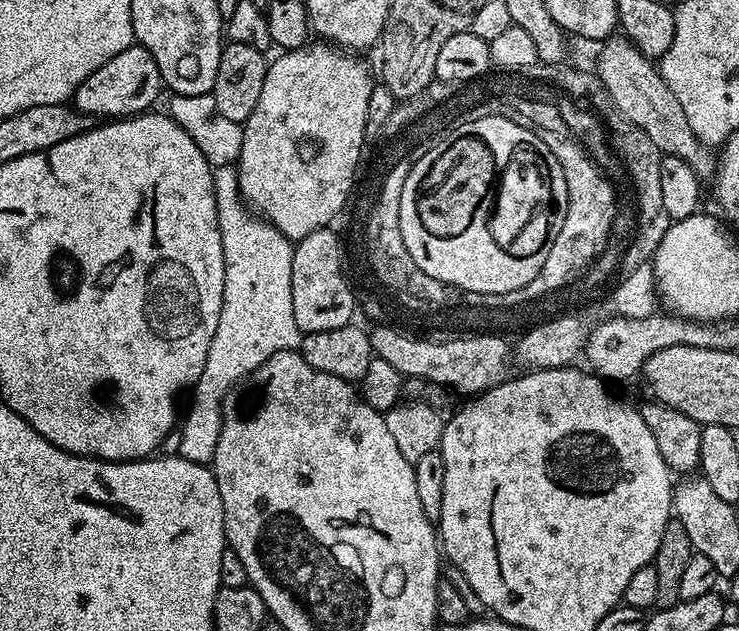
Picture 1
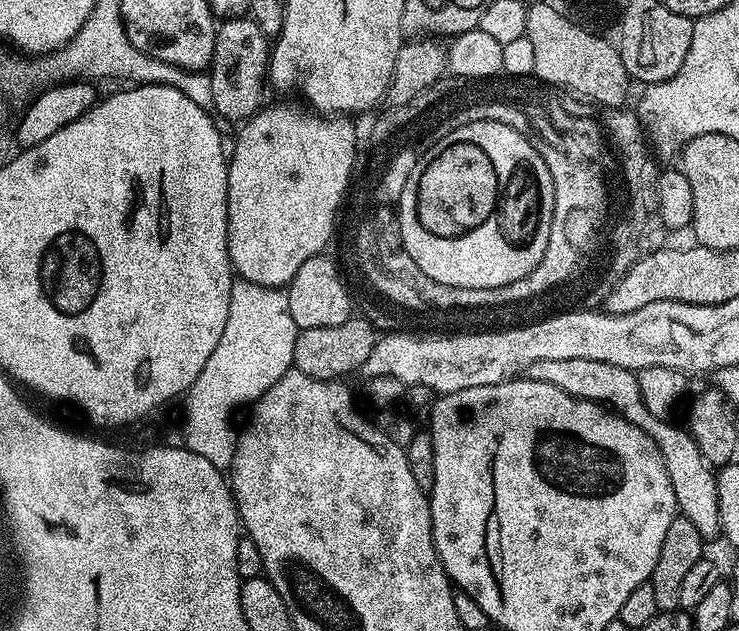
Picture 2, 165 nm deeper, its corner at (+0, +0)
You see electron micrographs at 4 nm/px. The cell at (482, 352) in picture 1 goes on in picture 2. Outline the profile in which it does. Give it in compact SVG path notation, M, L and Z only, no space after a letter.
M549 358L529 364L526 376L530 380L546 382L576 400L599 404L641 428L658 446L658 454L662 454L662 462L670 474L670 486L674 486L679 515L690 518L705 541L712 542L715 536L721 535L718 482L713 465L708 463L702 450L698 450L698 442L694 442L687 427L680 425L679 428L676 422L656 418L650 410L646 410L646 402L642 402L642 392L638 390L636 373L610 362L593 362L590 358Z

